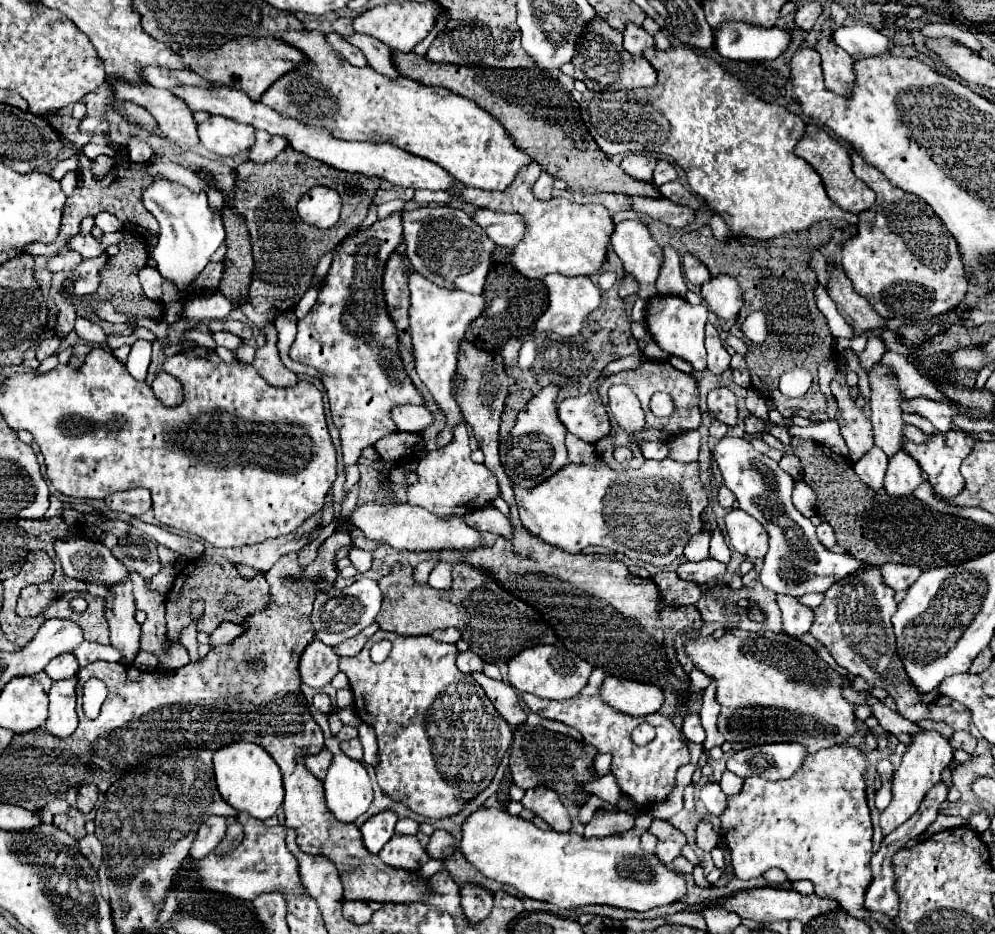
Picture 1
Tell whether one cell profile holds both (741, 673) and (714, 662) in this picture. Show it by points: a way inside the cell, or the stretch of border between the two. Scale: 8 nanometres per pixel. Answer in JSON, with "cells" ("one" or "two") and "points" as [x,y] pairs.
{"cells":"one","points":[[726,669]]}

